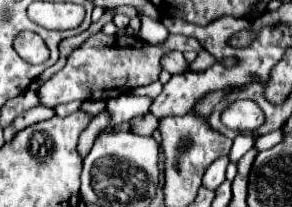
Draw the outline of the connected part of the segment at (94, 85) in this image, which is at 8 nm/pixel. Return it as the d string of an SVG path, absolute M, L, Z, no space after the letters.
M102 32L92 34L84 44L72 50L72 54L66 60L66 66L54 74L52 78L45 81L38 91L38 96L42 105L55 108L62 102L72 102L72 100L104 100L108 102L110 98L116 98L124 92L130 92L132 88L138 86L148 86L158 80L158 74L162 70L160 58L170 52L170 50L194 50L200 52L202 46L196 42L196 38L190 36L170 36L164 44L152 46L144 40L126 36L126 34L114 34L106 36Z

